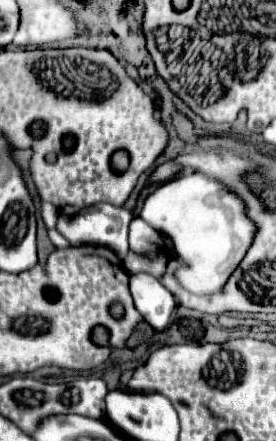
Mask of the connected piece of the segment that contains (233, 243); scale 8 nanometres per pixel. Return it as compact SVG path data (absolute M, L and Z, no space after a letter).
M184 173L178 179L158 185L146 197L140 217L158 233L172 239L174 251L184 261L182 269L176 273L178 281L196 295L220 291L254 237L254 225L244 213L244 203L214 179L196 173Z

